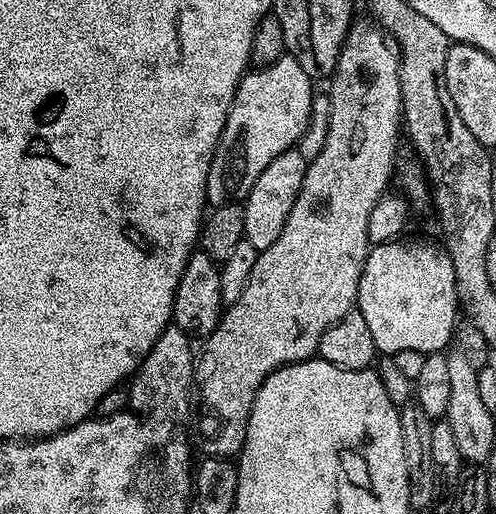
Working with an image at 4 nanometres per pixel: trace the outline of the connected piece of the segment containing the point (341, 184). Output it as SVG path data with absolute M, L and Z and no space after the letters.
M357 18L348 30L330 82L332 109L326 145L309 162L284 231L269 248L257 254L238 301L225 310L214 333L203 340L204 348L199 348L194 363L194 407L200 410L200 416L194 419L194 431L196 423L200 447L208 457L239 456L250 409L262 381L288 363L313 358L319 352L322 333L357 306L359 278L370 250L370 209L389 190L388 178L396 163L400 135L402 139L404 103L400 92L400 48L395 39L371 18Z

